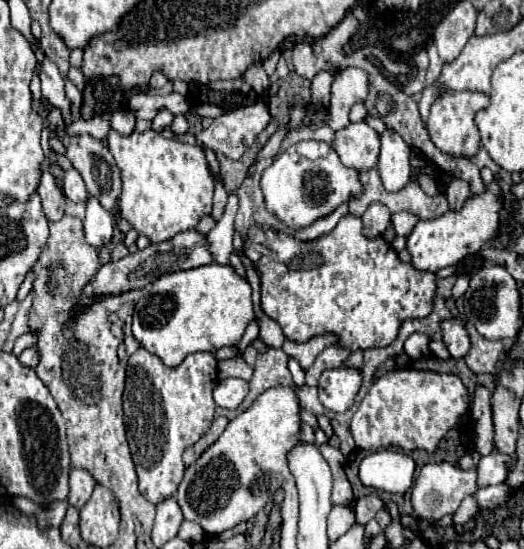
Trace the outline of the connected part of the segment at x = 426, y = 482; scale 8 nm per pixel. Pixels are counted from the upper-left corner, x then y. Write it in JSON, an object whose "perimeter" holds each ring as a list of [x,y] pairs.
{"perimeter":[[[448,462],[422,466],[422,470],[420,470],[420,474],[414,482],[414,488],[412,488],[412,508],[414,508],[414,512],[422,520],[440,520],[446,514],[454,514],[464,496],[476,494],[476,490],[478,490],[476,478],[478,478],[476,466],[472,466],[470,470],[458,470]]]}

